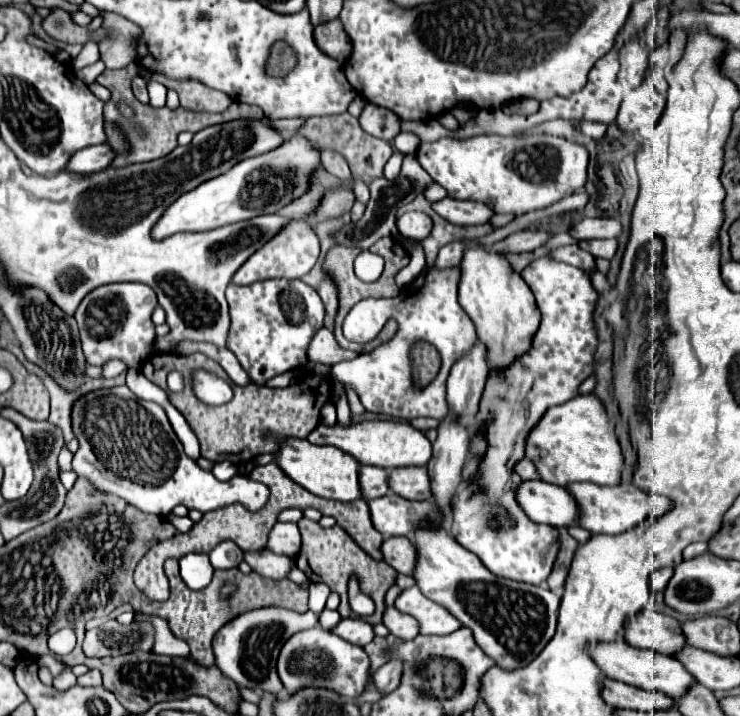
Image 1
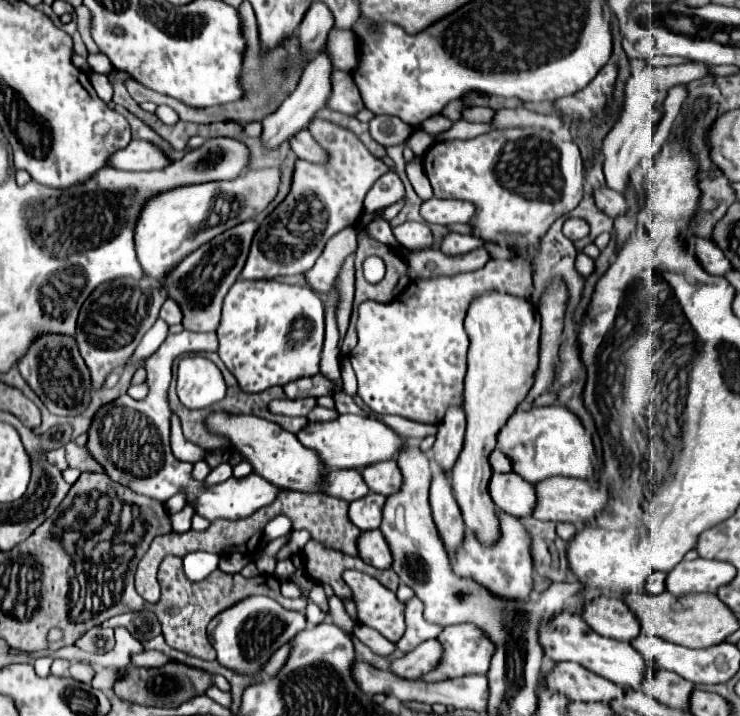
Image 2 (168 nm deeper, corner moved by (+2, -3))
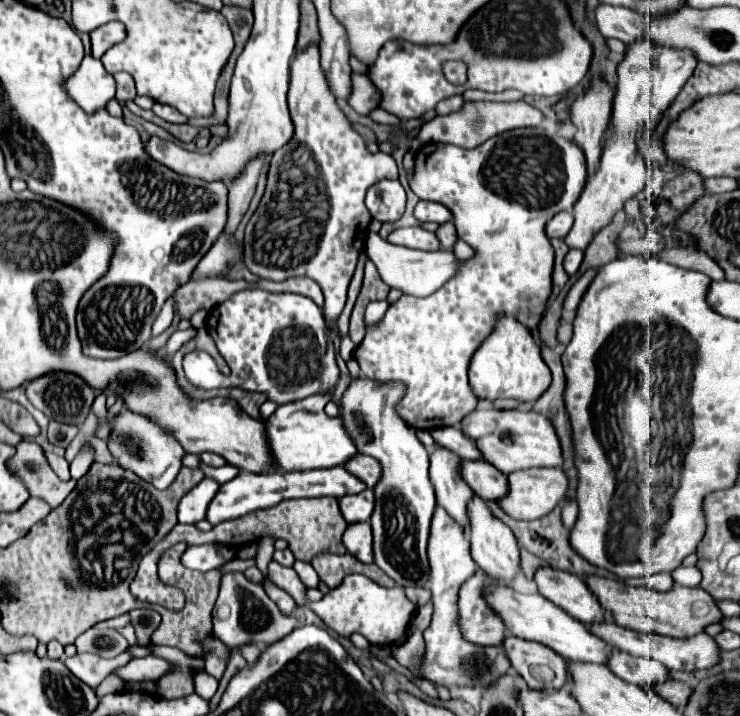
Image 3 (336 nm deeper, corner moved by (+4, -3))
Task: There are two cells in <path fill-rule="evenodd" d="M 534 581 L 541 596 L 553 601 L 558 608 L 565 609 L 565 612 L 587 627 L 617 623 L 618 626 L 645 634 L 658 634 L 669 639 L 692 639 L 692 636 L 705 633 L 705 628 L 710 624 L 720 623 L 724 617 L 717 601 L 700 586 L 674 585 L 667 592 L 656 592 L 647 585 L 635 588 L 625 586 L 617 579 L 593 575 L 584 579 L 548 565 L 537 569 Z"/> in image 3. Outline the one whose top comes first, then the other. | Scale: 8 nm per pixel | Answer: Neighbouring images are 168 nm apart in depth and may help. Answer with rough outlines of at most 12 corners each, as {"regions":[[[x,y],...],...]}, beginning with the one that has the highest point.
{"regions":[[[546,565],[541,596],[587,627],[614,623],[584,578]],[[585,577],[614,623],[692,639],[723,612],[700,586]]]}

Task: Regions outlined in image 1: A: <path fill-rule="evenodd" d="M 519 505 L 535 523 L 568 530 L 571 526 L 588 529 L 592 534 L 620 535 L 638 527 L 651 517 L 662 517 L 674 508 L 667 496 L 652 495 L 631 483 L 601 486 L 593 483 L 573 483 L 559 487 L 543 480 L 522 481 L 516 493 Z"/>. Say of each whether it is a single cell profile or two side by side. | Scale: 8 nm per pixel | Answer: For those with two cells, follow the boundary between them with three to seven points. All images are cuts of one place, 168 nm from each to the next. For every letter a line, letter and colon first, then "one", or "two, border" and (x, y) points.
A: two, border (566, 488), (579, 508), (578, 525)

